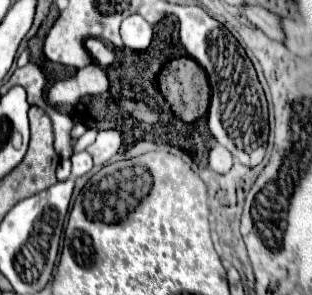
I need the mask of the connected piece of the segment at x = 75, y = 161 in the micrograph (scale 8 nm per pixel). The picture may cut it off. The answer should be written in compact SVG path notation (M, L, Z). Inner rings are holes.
M76 152L72 156L72 178L80 178L92 170L92 156L88 152Z

